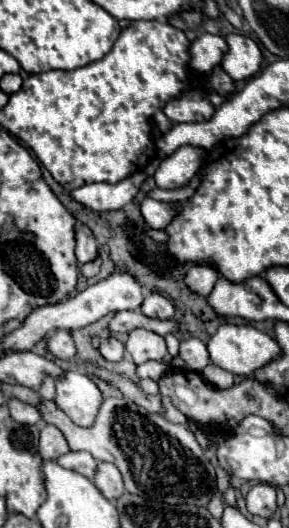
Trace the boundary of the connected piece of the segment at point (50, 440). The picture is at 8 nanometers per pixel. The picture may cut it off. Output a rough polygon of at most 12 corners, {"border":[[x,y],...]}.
{"border":[[53,424],[41,428],[39,454],[43,460],[57,460],[69,446]]}

